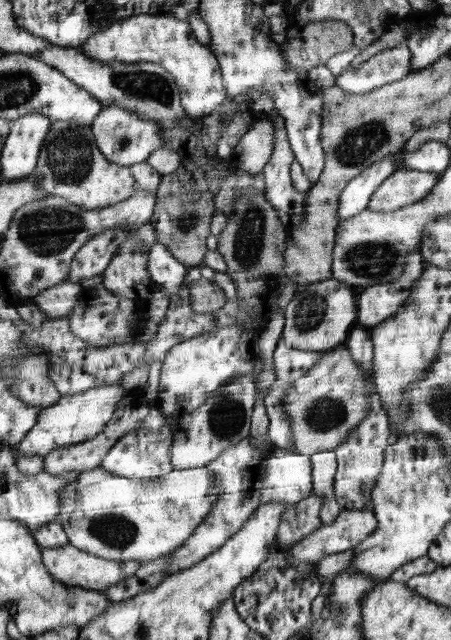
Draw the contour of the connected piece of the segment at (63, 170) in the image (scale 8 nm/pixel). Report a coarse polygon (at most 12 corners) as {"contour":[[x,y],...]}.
{"contour":[[53,121],[35,168],[49,195],[87,210],[163,178],[111,162],[91,125]]}

